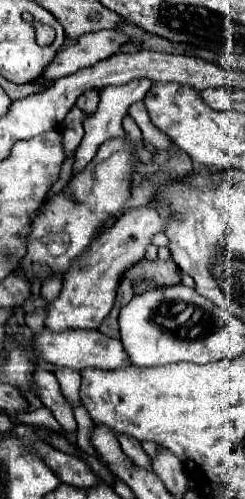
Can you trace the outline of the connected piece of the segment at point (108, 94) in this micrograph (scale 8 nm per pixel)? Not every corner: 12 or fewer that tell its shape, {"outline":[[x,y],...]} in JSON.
{"outline":[[151,81],[105,87],[97,111],[83,121],[71,177],[99,147],[123,137],[121,119],[143,101]]}

